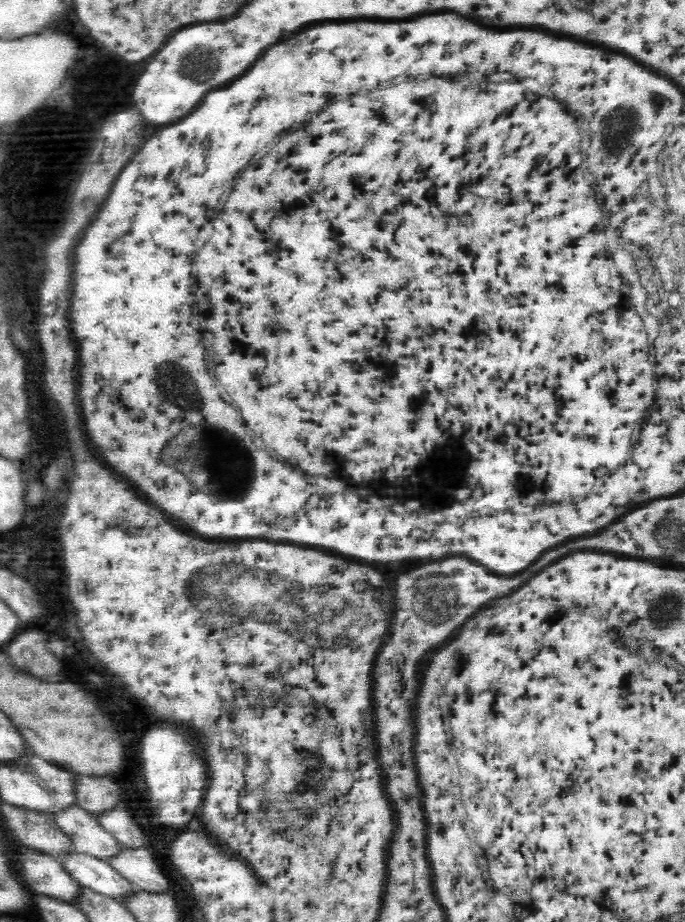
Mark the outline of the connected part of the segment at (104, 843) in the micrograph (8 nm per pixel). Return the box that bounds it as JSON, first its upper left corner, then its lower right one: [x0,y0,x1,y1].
[51,805,122,861]

